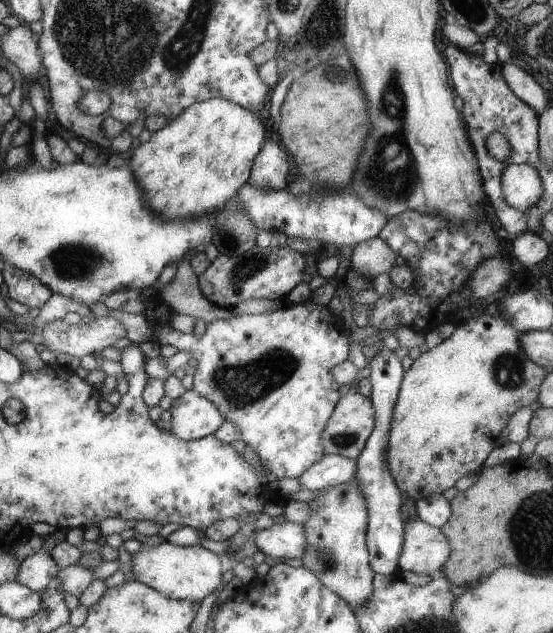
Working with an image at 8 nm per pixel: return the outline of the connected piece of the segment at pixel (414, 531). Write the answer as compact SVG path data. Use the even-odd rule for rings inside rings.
M416 514L403 523L403 543L397 560L401 571L431 576L434 570L442 570L450 552L450 543L439 527L420 520Z

